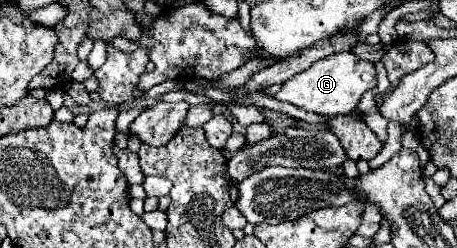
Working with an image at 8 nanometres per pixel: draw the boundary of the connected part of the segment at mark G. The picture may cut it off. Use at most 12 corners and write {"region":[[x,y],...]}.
{"region":[[341,51],[297,73],[275,97],[317,115],[355,111],[375,63]]}

